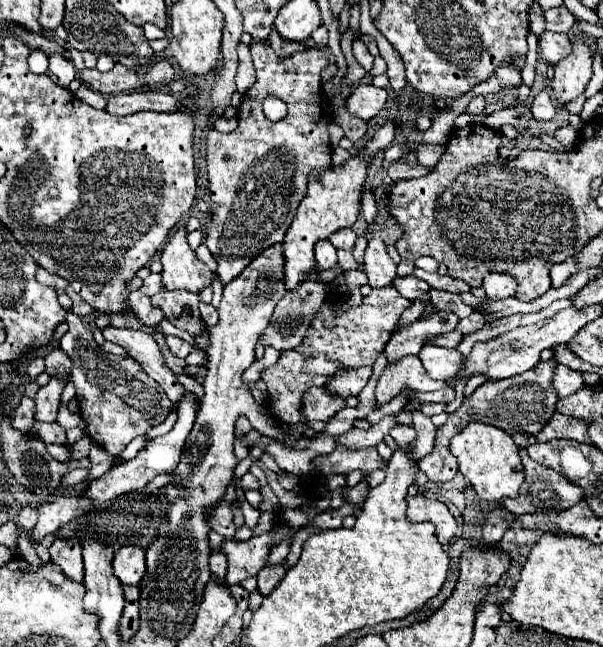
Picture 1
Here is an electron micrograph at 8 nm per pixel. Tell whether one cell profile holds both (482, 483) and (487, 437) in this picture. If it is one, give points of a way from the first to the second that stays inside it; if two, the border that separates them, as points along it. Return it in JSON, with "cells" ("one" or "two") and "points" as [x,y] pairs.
{"cells":"one","points":[[490,457]]}

